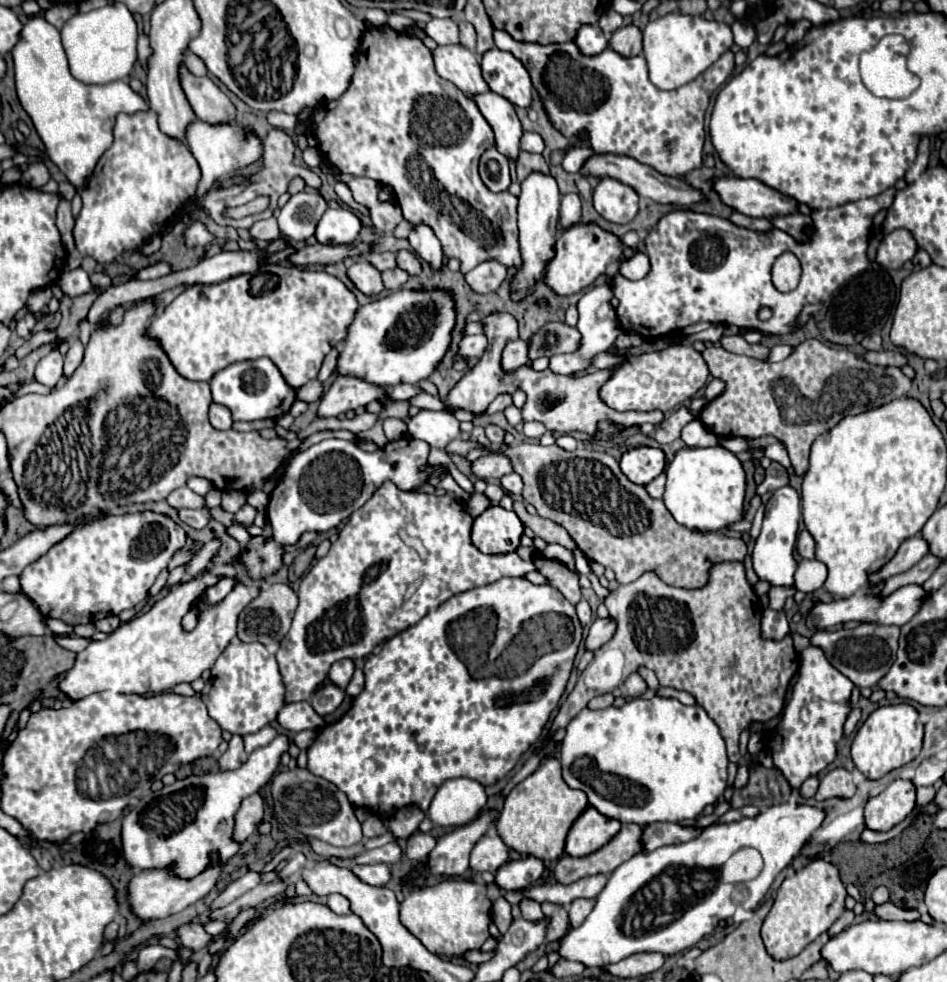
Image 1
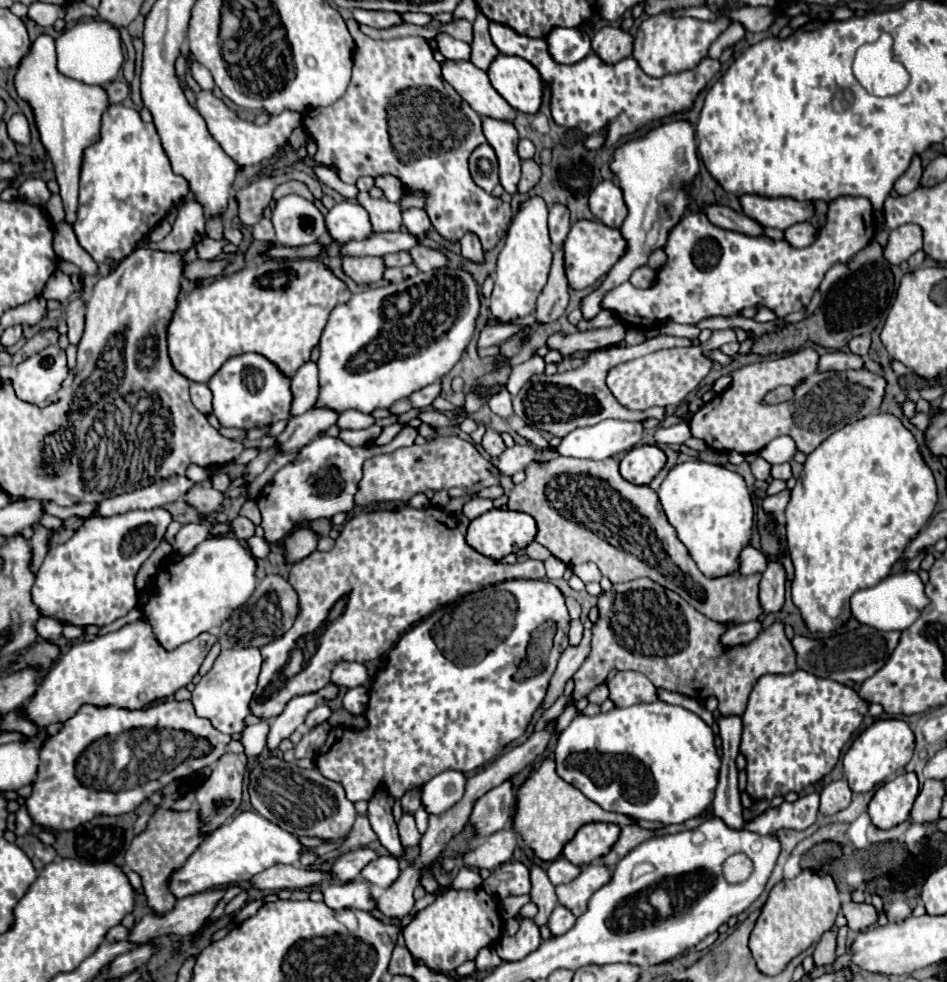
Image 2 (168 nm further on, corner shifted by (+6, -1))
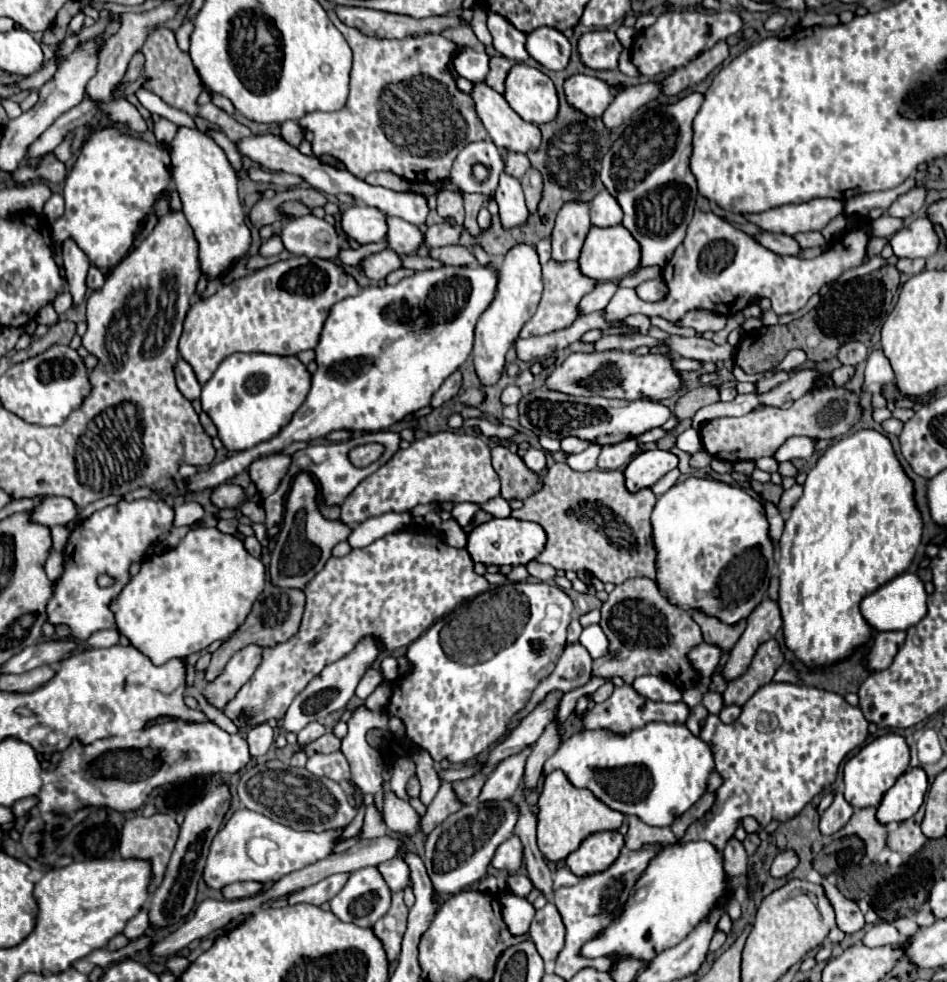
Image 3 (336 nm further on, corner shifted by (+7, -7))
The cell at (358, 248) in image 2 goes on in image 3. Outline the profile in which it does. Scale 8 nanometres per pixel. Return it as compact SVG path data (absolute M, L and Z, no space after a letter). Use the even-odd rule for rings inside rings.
M449 223L431 225L423 231L423 245L431 247L431 249L437 249L437 247L443 247L443 245L455 245L461 231L463 231L463 227L449 225Z

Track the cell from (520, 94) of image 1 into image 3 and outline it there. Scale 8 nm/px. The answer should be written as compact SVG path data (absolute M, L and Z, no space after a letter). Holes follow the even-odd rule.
M515 63L511 67L503 97L521 119L533 125L549 123L557 115L559 99L553 81L525 63Z

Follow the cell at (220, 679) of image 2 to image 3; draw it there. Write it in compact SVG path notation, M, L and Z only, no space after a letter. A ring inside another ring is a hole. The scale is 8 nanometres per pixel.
M249 645L243 651L237 651L225 669L201 687L201 695L207 699L209 705L217 707L221 713L225 711L227 703L235 699L239 689L251 679L257 665L261 663L261 647Z

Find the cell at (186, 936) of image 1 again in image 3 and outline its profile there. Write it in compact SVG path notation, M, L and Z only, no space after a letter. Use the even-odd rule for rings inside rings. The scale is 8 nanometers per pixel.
M155 813L153 817L133 817L123 825L123 837L121 837L121 857L123 859L143 859L151 863L151 883L149 883L149 895L153 895L159 885L163 883L165 871L167 871L167 863L169 857L173 853L173 847L177 843L179 837L179 825L175 821L175 817L167 815L167 813Z

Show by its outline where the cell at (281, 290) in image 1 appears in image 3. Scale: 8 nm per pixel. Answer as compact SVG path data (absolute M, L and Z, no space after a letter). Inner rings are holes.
M307 257L277 261L223 285L215 295L197 301L185 317L179 353L193 367L197 381L203 385L233 351L287 357L305 349L315 349L329 309L337 301L357 293L359 285L355 279L331 261Z

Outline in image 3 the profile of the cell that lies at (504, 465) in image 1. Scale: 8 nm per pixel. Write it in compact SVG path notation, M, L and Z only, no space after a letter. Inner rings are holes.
M531 447L531 449L527 449L525 453L523 453L523 463L531 469L531 471L535 471L535 473L539 473L541 469L545 469L545 465L547 465L547 457L545 457L545 453L541 451L541 449L535 449L535 447Z

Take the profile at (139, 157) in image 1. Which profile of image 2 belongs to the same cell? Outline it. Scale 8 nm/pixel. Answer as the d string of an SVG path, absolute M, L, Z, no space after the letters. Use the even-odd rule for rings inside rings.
M110 105L104 111L100 137L96 143L84 149L82 169L80 169L80 205L78 221L74 223L74 233L78 243L94 257L96 263L106 259L122 261L128 257L138 243L164 219L164 215L188 193L188 181L180 175L174 175L168 155L160 145L154 123L144 123L136 109L124 105Z

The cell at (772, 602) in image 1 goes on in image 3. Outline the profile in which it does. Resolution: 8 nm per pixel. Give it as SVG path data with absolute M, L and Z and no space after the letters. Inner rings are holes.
M765 503L765 509L767 509L767 519L769 519L769 537L771 537L771 543L777 545L781 533L783 533L783 517L779 515L777 507L773 507L771 503Z

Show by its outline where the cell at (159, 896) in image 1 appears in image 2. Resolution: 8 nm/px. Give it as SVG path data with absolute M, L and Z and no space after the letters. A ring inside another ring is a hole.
M242 811L200 843L200 847L188 857L184 867L172 875L170 889L178 899L182 899L208 891L212 887L228 887L248 881L252 875L278 863L294 865L298 863L302 853L304 845L296 835L280 829L256 811Z

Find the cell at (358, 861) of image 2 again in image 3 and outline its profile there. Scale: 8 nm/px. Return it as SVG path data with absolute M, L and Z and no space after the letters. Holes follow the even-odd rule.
M335 873L335 875L329 875L327 879L303 889L303 891L295 891L287 897L289 905L295 905L295 903L311 903L311 905L321 905L325 901L331 901L341 889L343 889L343 883L347 883L351 873Z

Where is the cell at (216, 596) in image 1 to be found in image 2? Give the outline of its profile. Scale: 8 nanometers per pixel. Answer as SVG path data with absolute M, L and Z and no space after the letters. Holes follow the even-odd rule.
M210 535L190 555L184 555L178 561L166 557L158 567L156 579L138 593L136 607L142 611L142 619L150 625L156 641L160 641L164 649L172 651L178 645L196 639L200 633L206 633L212 627L222 625L232 615L232 611L236 611L240 605L248 601L254 589L256 589L256 559L248 553L248 549L242 547L238 539L224 535Z

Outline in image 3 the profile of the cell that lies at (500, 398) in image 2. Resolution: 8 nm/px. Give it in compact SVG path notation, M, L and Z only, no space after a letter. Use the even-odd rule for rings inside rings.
M515 385L505 387L505 391L503 391L503 395L501 395L501 403L503 403L503 405L515 405L519 399L521 399L519 387L515 387Z

